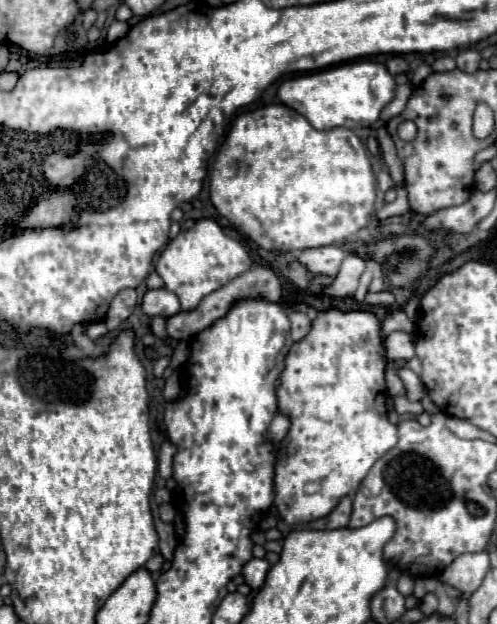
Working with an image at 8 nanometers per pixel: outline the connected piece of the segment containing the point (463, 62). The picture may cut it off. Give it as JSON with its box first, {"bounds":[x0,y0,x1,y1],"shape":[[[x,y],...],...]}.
{"bounds":[457,48,481,72],"shape":[[[469,48],[469,50],[463,50],[457,54],[457,68],[463,70],[463,72],[477,72],[479,70],[479,60],[481,60],[481,54],[475,50],[475,48]]]}

